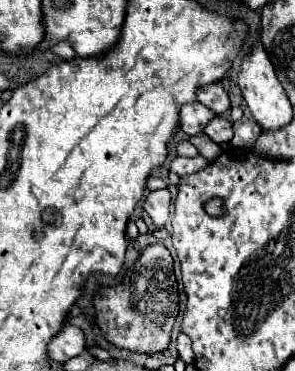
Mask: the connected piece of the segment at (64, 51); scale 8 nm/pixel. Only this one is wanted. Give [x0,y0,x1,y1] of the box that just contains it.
[52,41,76,60]

